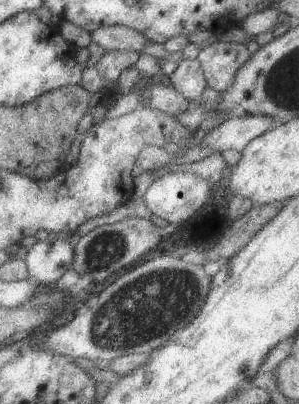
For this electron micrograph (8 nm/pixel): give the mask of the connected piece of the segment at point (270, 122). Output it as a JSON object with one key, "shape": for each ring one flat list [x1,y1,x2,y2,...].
{"shape":[[262,114,239,118,227,116,218,127,205,134,200,142,209,145,213,151,219,153,228,149,241,152,251,139,282,123,278,118]]}

